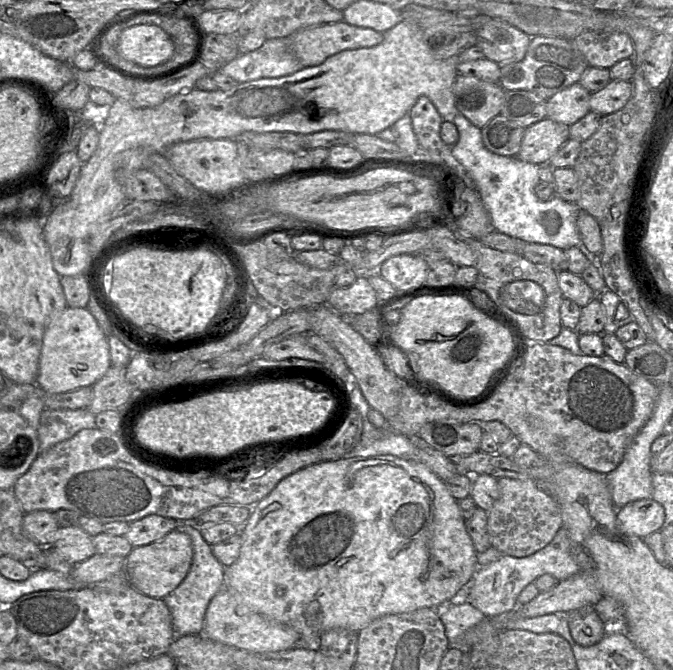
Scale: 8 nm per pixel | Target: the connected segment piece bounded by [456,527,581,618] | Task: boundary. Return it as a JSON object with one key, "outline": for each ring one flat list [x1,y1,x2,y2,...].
{"outline":[[561,527,546,547,529,556,519,558,504,554,488,565,476,567,471,579,458,591,456,601,465,601,481,611,486,618,493,618,502,613,513,613,518,606,517,598,521,591,539,576,550,574,561,581,580,571,571,552,568,531]]}

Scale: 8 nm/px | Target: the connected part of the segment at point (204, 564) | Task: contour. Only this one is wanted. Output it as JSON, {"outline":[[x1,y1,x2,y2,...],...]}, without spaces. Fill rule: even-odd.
{"outline":[[180,522,176,530,188,534,193,545,193,560,184,580,164,600,171,612,176,636,203,634,205,614,216,593,225,586,225,567,214,556,211,545,201,535,195,523]]}

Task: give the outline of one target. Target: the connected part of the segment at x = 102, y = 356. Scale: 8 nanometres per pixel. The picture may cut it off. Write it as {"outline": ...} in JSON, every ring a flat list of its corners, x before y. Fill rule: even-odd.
{"outline":[[65,308,45,330,36,384,50,394,93,386,111,367,107,337,87,308]]}

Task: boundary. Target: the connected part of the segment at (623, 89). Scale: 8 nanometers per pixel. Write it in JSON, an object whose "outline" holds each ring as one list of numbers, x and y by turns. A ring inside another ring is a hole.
{"outline":[[611,80,603,89,591,93,590,111,608,115,623,108,632,95,630,80]]}

